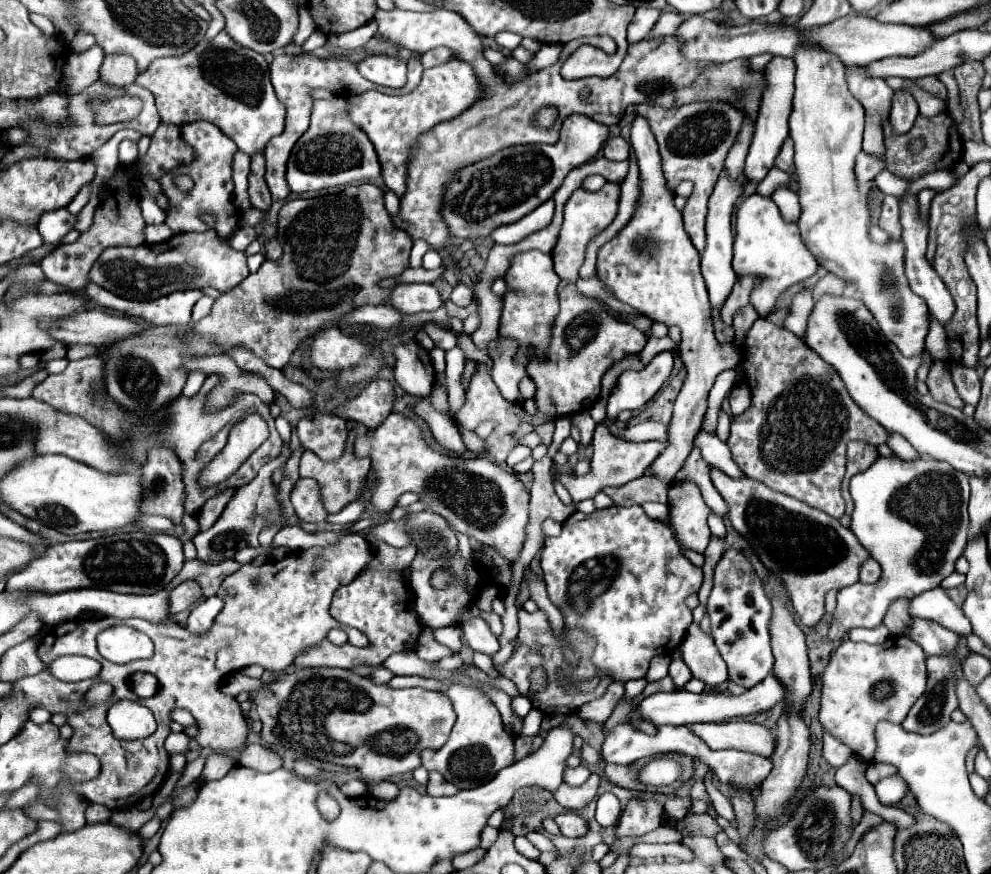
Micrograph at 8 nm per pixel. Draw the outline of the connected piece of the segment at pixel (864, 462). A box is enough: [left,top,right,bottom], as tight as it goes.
[842,441,878,511]

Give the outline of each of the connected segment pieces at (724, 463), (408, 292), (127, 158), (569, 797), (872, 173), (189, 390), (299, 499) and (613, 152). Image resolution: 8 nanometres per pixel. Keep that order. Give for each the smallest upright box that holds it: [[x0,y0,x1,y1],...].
[[694,431,744,477],[390,283,444,313],[120,141,138,163],[554,773,600,811],[854,153,884,185],[182,373,206,397],[290,479,328,523],[602,137,630,161]]

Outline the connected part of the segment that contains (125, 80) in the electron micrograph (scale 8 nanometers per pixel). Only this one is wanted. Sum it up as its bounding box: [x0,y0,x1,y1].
[100,55,138,87]

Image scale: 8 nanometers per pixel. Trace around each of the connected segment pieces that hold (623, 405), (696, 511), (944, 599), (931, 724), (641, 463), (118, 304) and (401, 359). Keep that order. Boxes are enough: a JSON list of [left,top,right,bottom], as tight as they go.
[[606,351,672,423],[668,481,710,553],[908,587,972,631],[902,657,958,733],[558,423,666,503],[84,283,204,325],[393,341,434,397]]

